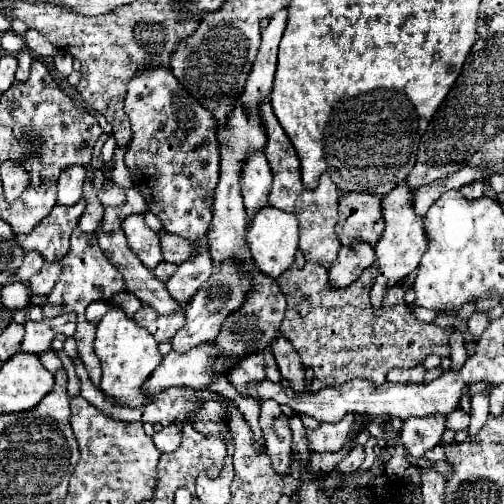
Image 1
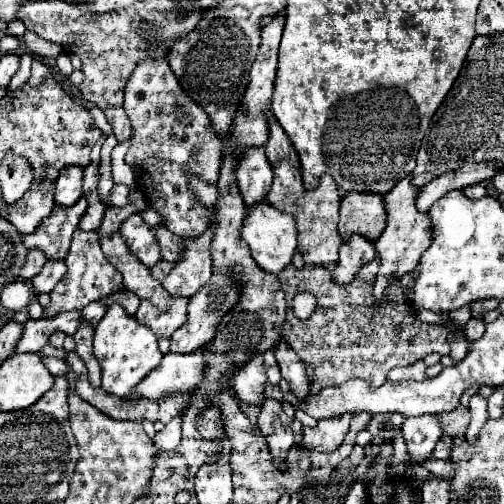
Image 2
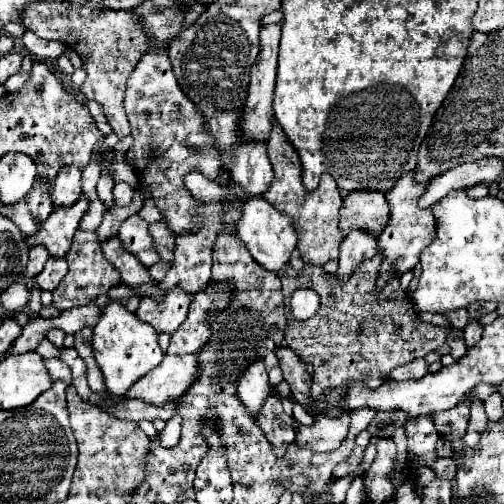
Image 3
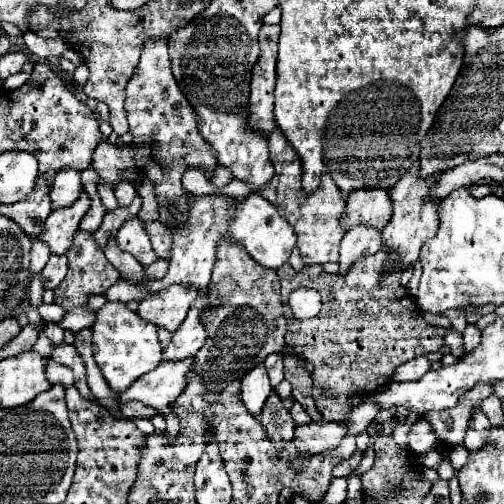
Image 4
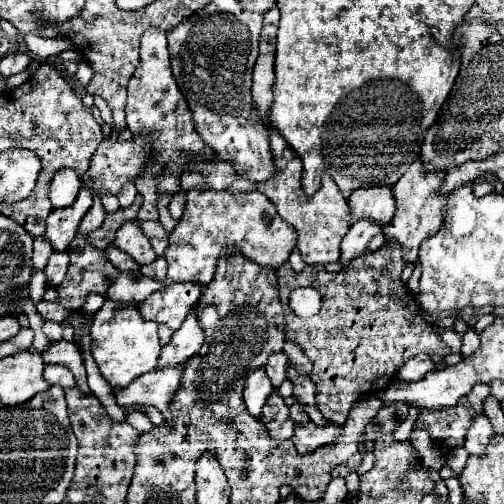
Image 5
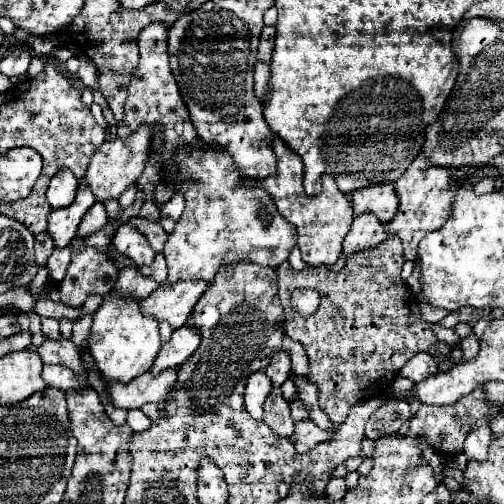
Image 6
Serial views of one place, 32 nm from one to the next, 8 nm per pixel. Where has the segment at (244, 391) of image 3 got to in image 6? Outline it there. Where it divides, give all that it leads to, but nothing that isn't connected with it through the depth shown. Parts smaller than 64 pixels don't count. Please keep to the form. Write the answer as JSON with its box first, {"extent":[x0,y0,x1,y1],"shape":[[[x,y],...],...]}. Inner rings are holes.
{"extent":[244,370,272,420],"shape":[[[264,370],[254,372],[248,382],[246,382],[246,390],[244,390],[244,404],[248,414],[254,420],[262,420],[262,404],[266,400],[266,396],[270,394],[272,384],[268,380],[268,376],[264,374]]]}

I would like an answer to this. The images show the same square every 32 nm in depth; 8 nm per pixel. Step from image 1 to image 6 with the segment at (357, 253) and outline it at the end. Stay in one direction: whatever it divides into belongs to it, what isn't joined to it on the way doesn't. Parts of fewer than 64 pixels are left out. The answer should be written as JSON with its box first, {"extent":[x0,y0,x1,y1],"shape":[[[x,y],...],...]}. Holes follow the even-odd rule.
{"extent":[342,216,387,258],"shape":[[[358,216],[354,218],[350,232],[342,242],[342,252],[346,258],[350,258],[364,248],[376,248],[386,238],[387,232],[380,220],[376,220],[374,216]]]}

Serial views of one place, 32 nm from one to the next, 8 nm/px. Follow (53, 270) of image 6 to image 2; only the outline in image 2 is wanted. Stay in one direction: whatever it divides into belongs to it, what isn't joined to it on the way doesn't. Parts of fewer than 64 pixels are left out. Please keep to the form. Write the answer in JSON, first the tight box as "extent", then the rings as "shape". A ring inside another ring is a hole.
{"extent":[30,260,64,294],"shape":[[[48,260],[46,264],[44,264],[44,268],[42,268],[42,272],[40,274],[36,274],[30,282],[32,282],[32,288],[34,288],[34,292],[36,294],[48,294],[56,284],[58,284],[58,280],[60,280],[60,276],[64,274],[64,262],[52,262],[52,260]]]}

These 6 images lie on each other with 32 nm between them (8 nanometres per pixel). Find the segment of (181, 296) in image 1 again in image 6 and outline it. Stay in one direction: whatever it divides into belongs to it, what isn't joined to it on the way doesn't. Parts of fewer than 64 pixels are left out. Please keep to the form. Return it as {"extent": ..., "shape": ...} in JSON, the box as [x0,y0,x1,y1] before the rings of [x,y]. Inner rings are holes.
{"extent":[164,144,296,282],"shape":[[[204,144],[204,148],[178,148],[174,154],[176,178],[186,174],[198,178],[198,182],[176,182],[176,190],[186,198],[186,210],[176,222],[174,232],[164,246],[164,258],[168,262],[168,282],[180,280],[206,280],[212,282],[216,268],[224,260],[252,260],[260,266],[278,268],[288,260],[296,246],[296,230],[284,218],[260,188],[238,188],[240,170],[228,160],[222,150]]]}

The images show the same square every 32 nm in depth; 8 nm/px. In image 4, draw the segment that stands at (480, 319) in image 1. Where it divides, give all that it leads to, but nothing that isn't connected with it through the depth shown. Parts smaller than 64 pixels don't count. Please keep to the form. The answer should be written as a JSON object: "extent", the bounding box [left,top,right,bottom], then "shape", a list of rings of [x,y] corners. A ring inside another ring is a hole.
{"extent":[464,324,480,352],"shape":[[[468,324],[464,330],[464,348],[466,352],[470,352],[470,348],[474,348],[474,344],[480,342],[480,330],[474,324]]]}

